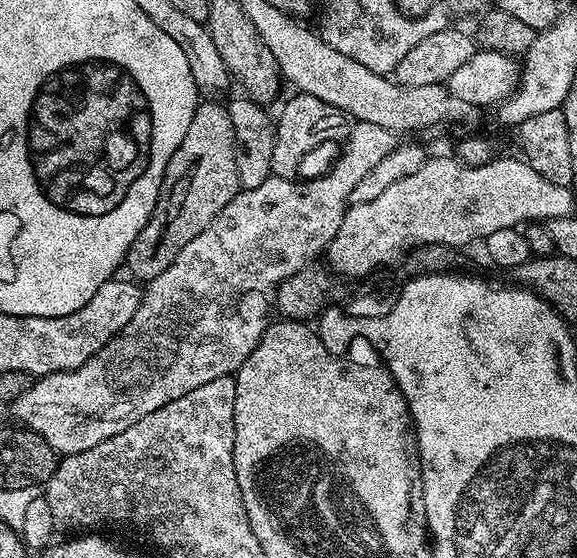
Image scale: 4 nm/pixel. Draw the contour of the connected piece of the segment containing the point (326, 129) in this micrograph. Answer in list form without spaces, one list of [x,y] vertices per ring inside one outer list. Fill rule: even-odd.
[[[293,93],[285,103],[285,108],[275,119],[277,132],[275,133],[275,149],[271,153],[271,169],[278,179],[293,179],[300,169],[305,155],[312,153],[316,147],[324,143],[344,140],[349,134],[350,120],[344,111],[335,105],[327,105],[327,101],[319,101],[319,97]]]

